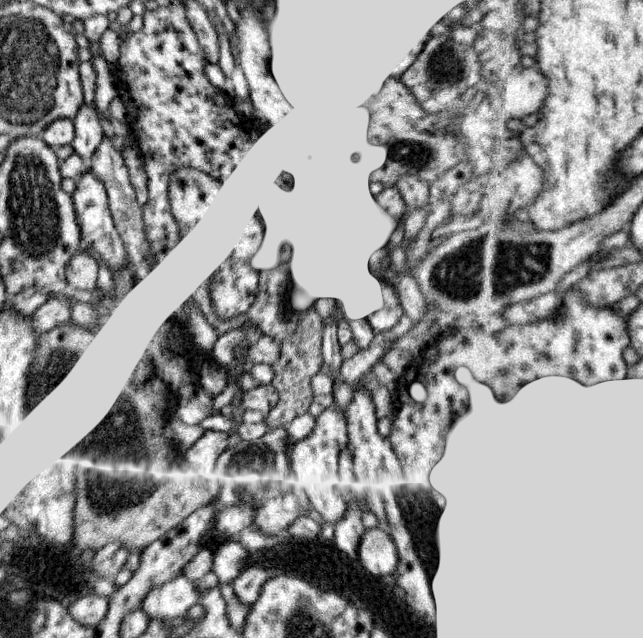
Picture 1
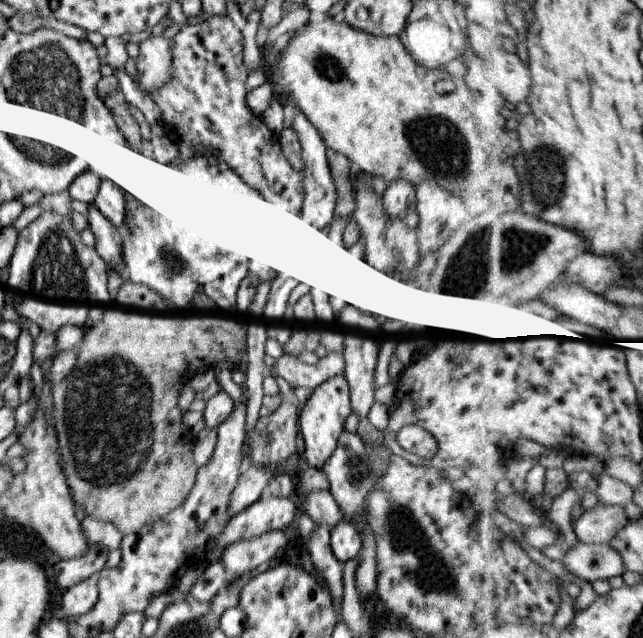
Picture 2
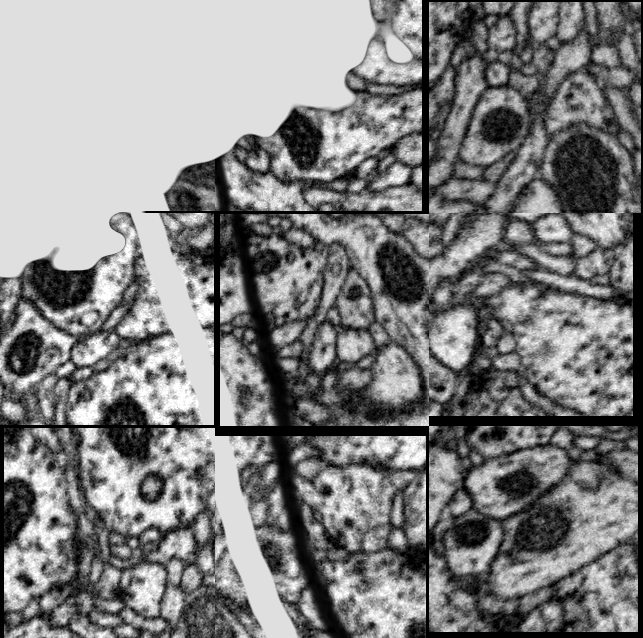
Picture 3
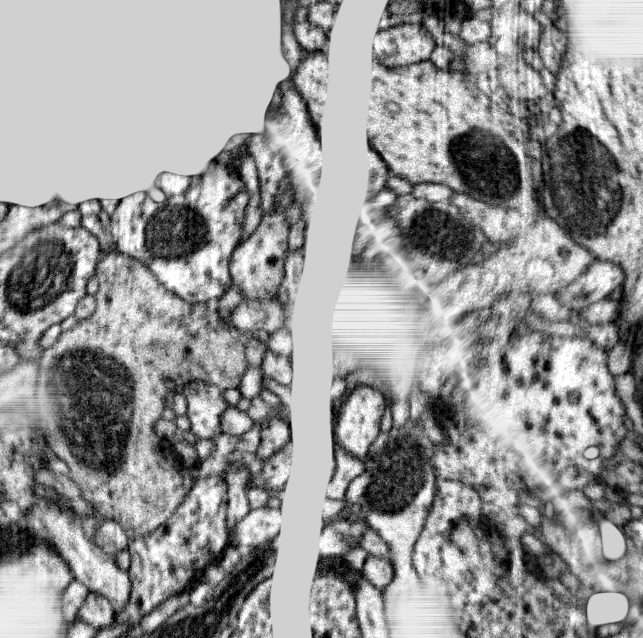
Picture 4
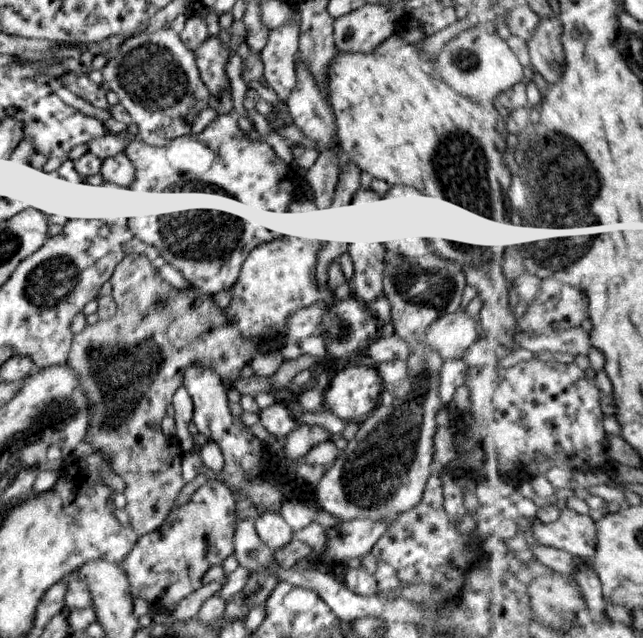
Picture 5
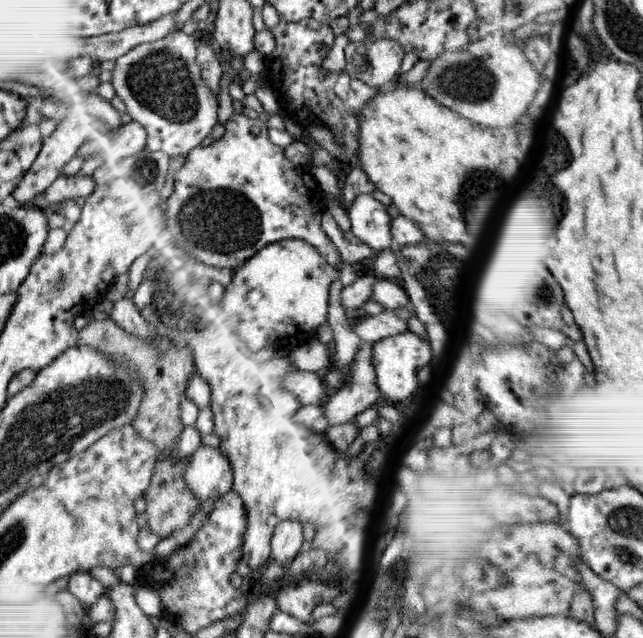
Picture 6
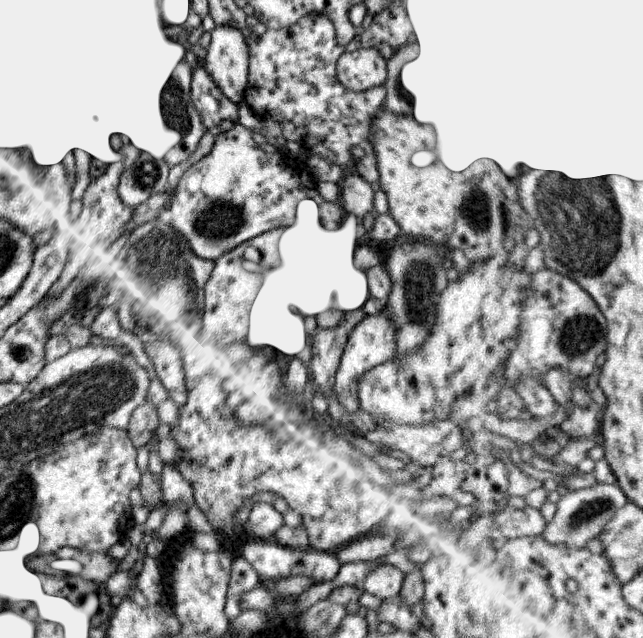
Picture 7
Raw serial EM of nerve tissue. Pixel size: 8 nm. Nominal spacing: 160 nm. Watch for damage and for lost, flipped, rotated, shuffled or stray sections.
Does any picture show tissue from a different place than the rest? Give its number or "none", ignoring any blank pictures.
3

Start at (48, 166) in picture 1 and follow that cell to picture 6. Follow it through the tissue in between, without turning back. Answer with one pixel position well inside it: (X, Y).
(112, 233)

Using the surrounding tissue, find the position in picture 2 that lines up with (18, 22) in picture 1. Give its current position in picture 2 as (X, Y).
(43, 38)

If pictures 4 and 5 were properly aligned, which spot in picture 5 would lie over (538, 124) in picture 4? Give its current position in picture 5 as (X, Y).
(509, 116)

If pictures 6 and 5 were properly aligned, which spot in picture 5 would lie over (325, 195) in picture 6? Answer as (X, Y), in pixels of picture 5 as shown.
(317, 182)

